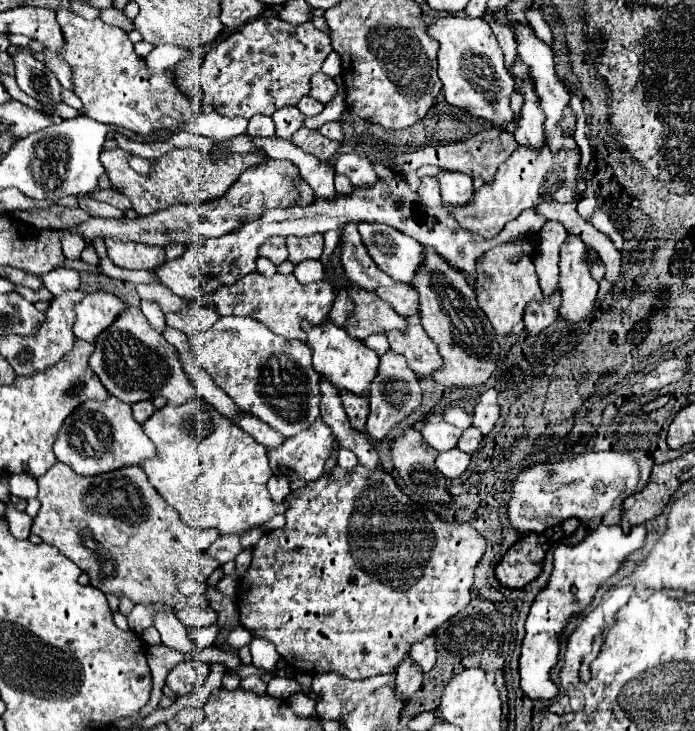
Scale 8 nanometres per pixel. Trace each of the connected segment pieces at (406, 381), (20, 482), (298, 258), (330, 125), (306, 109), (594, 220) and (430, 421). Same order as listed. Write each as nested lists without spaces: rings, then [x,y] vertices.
[[[387,352],[385,356],[381,356],[379,376],[375,376],[375,380],[371,382],[371,396],[367,396],[371,406],[371,414],[367,420],[369,440],[383,442],[395,426],[407,420],[421,406],[421,396],[423,396],[423,390],[419,386],[419,380],[411,372],[411,368],[407,368],[407,362],[403,360],[403,356],[397,356],[395,352]]]
[[[15,474],[11,476],[9,480],[9,486],[11,486],[11,494],[17,496],[17,498],[33,498],[37,496],[37,480],[27,476],[27,474]]]
[[[323,234],[319,236],[289,236],[287,238],[287,248],[289,248],[289,262],[299,264],[303,260],[319,260],[323,254]]]
[[[327,122],[327,124],[323,124],[323,126],[319,128],[319,132],[321,132],[323,136],[327,136],[327,138],[331,138],[331,140],[339,140],[339,142],[343,142],[343,136],[345,136],[339,122]]]
[[[305,96],[303,100],[299,100],[297,108],[299,108],[301,114],[305,114],[305,116],[317,116],[317,114],[323,110],[323,106],[321,106],[315,98],[311,98],[311,96]]]
[[[597,204],[597,208],[595,208],[595,212],[591,214],[589,222],[591,222],[599,232],[603,232],[605,236],[611,236],[611,242],[615,244],[615,248],[617,248],[619,252],[623,252],[623,242],[625,242],[625,238],[621,236],[621,230],[611,222],[607,210],[603,210],[603,208]]]
[[[431,416],[423,422],[421,434],[423,434],[423,438],[429,446],[443,452],[443,450],[457,448],[457,442],[459,442],[463,430],[449,424],[449,422],[445,422],[441,416]]]

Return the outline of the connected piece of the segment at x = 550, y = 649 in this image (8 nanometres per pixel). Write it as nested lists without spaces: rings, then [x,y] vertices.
[[[599,526],[595,532],[591,532],[581,544],[577,546],[557,546],[555,550],[555,568],[549,580],[549,586],[545,590],[539,592],[535,604],[531,606],[529,618],[527,618],[527,634],[523,640],[523,648],[521,648],[521,658],[519,658],[519,674],[521,674],[521,688],[523,692],[531,698],[531,700],[553,700],[559,696],[559,688],[555,686],[555,682],[551,680],[551,668],[557,664],[559,660],[559,636],[565,630],[567,622],[573,616],[579,616],[591,602],[595,592],[625,564],[625,560],[639,548],[643,548],[645,544],[645,536],[647,530],[643,526],[633,526],[629,532],[623,532],[621,526]]]

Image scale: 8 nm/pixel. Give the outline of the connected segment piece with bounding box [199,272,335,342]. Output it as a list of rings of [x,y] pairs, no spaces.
[[[251,272],[251,276],[243,276],[239,284],[233,284],[231,288],[221,288],[219,292],[207,296],[207,300],[199,300],[199,304],[213,306],[219,316],[251,316],[253,320],[265,324],[277,336],[305,342],[307,334],[301,328],[301,322],[307,320],[311,326],[317,326],[323,320],[327,320],[333,300],[335,300],[335,294],[331,292],[325,280],[303,286],[295,280],[293,274],[289,276],[275,274],[271,278],[265,278],[257,272]]]

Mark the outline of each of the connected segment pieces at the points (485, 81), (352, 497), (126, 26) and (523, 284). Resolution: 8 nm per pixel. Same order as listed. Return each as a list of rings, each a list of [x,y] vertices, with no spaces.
[[[445,16],[437,18],[427,32],[441,44],[439,78],[443,82],[445,100],[469,116],[481,118],[499,130],[505,130],[509,124],[513,124],[515,112],[509,106],[513,80],[507,74],[503,50],[499,48],[489,24],[483,18],[471,20],[467,16]]]
[[[361,464],[355,466],[351,472],[343,472],[343,468],[335,466],[331,474],[325,474],[323,478],[315,480],[315,484],[307,484],[307,488],[299,488],[291,492],[285,502],[289,504],[289,510],[285,512],[287,524],[283,530],[265,532],[263,538],[253,548],[253,560],[251,568],[245,576],[239,578],[235,604],[239,608],[241,626],[245,626],[253,636],[267,638],[275,644],[281,658],[287,662],[289,668],[309,674],[325,674],[325,672],[337,672],[345,678],[359,680],[359,678],[371,678],[383,672],[389,672],[391,668],[397,668],[399,660],[407,656],[409,648],[423,640],[423,636],[429,636],[435,632],[437,626],[459,614],[469,606],[471,596],[471,584],[473,584],[473,570],[479,564],[481,556],[485,554],[485,540],[483,536],[465,522],[443,522],[439,520],[431,510],[419,508],[411,498],[407,498],[401,488],[395,484],[395,480],[379,468],[379,472],[367,472]]]
[[[117,8],[101,10],[101,20],[107,22],[107,24],[111,24],[111,26],[117,26],[117,28],[121,28],[125,32],[131,32],[133,30],[133,22],[123,12],[119,12]]]
[[[499,244],[491,252],[487,252],[487,260],[483,260],[483,280],[475,284],[479,308],[487,314],[497,336],[515,334],[515,324],[523,320],[527,306],[531,302],[543,302],[533,260],[511,264],[511,252],[519,252],[519,248],[511,248],[511,244]]]

